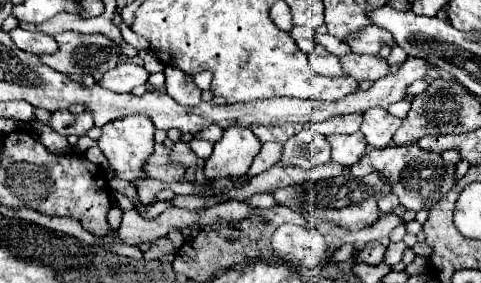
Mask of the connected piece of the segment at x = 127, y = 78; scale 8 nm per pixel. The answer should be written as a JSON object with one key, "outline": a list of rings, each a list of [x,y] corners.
{"outline":[[[124,62],[118,64],[116,68],[104,72],[104,76],[98,80],[98,86],[108,88],[118,94],[128,94],[134,88],[148,82],[148,72],[140,62]]]}

